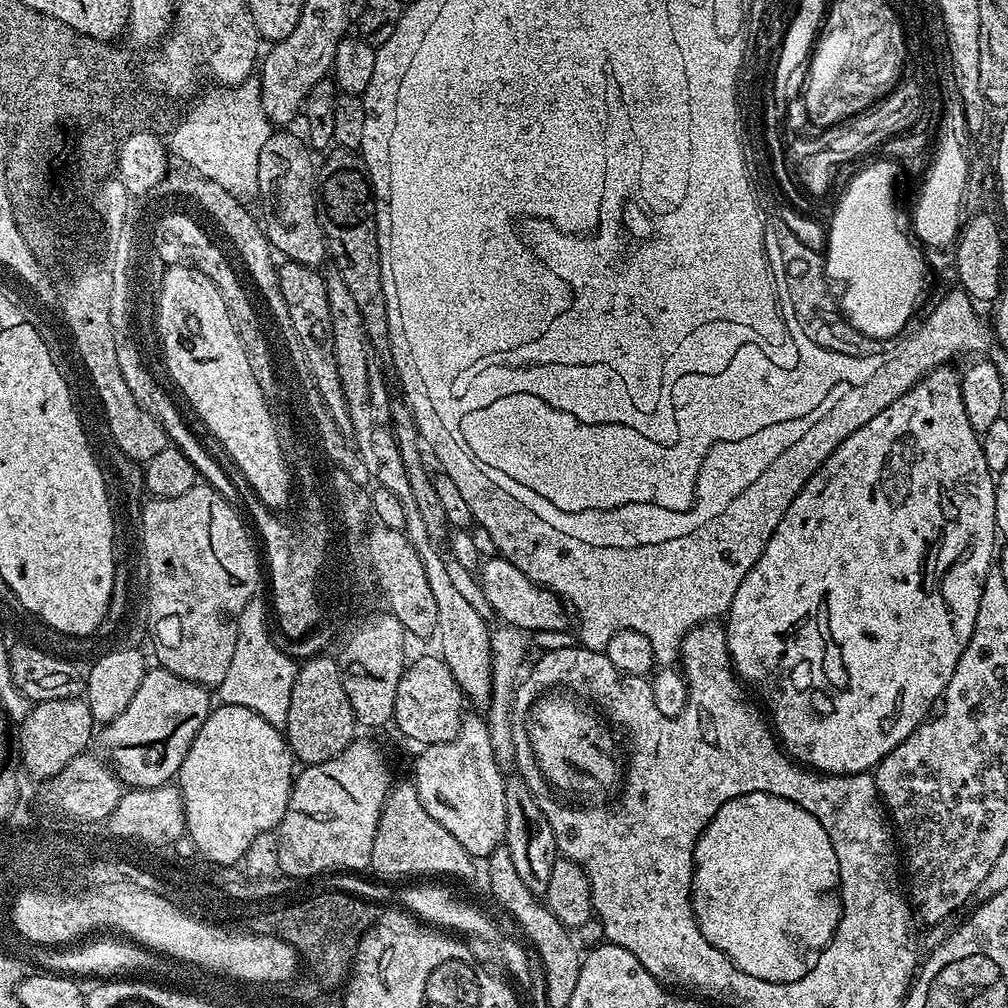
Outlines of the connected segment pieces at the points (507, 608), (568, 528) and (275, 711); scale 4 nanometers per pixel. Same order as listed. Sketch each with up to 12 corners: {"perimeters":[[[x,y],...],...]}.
{"perimeters":[[[504,557],[478,575],[485,600],[509,627],[554,632],[568,610]],[[524,488],[529,516],[588,547],[657,547],[652,508],[564,516]],[[262,618],[238,620],[221,703],[283,729],[298,666]]]}

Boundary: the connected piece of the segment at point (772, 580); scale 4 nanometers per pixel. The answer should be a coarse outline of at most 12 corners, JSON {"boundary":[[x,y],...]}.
{"boundary":[[952,366],[854,430],[726,613],[793,761],[868,772],[974,634]]}

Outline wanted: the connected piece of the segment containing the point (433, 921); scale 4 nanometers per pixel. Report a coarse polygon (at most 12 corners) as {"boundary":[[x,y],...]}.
{"boundary":[[408,882],[397,909],[500,951],[516,980],[533,979],[528,956],[480,908],[436,882]]}

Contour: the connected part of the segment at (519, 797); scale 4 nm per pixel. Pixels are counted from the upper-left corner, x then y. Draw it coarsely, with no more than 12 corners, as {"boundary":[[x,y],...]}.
{"boundary":[[505,779],[506,847],[543,897],[556,836],[524,780]]}

